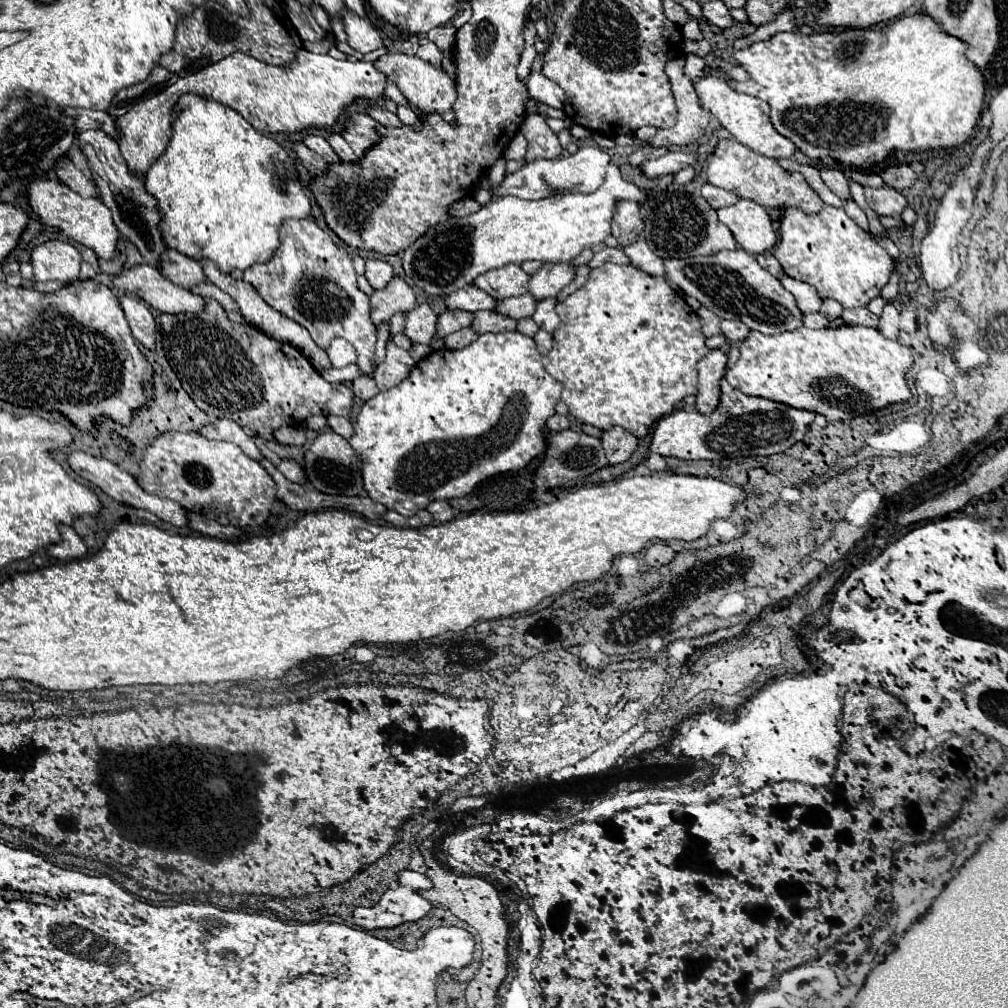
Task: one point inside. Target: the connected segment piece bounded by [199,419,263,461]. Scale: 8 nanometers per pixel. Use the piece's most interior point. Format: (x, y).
(223, 429)

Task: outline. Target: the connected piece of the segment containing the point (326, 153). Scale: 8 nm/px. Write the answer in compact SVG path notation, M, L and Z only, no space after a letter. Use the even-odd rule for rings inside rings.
M307 135L303 139L303 143L307 143L307 147L311 147L315 153L319 153L323 159L327 159L329 163L341 163L341 159L337 157L337 153L331 149L331 145L327 143L325 137L321 135Z

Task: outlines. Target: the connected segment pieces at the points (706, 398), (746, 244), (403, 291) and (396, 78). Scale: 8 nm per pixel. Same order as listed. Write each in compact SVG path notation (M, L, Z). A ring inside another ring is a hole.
M711 349L705 357L697 361L699 371L699 391L697 391L697 409L705 415L711 415L719 403L719 381L725 375L727 355L721 349Z
M739 199L735 205L717 209L719 219L731 229L739 247L747 253L771 251L777 243L777 235L771 225L771 217L759 203L751 199Z
M393 275L393 279L387 283L385 289L381 291L375 291L371 295L371 319L375 323L381 323L381 321L389 321L395 313L403 311L411 311L411 307L417 305L417 295L415 295L415 289L399 275Z
M397 53L397 55L381 55L379 61L375 63L379 67L379 71L383 71L389 81L393 81L399 91L409 99L409 103L425 113L439 113L449 125L457 125L457 117L453 113L453 103L457 99L457 89L455 89L455 81L445 73L441 71L439 67L431 67L431 63L419 59L419 57L413 57L413 55L403 55L403 53Z

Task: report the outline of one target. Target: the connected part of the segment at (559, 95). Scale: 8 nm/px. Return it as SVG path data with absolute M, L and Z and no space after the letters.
M531 73L525 81L529 95L537 101L537 103L545 103L553 109L563 109L565 105L565 91L551 79L547 79L543 73Z

